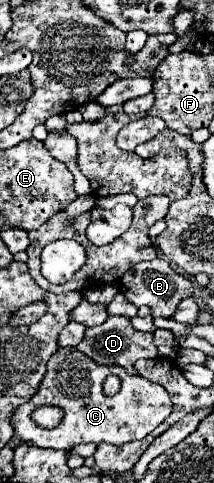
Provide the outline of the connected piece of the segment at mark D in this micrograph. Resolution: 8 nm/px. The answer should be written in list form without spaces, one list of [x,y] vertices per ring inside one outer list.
[[[109,316],[101,326],[87,328],[85,338],[79,342],[77,350],[81,350],[85,356],[89,356],[93,362],[105,366],[105,364],[115,364],[127,370],[127,374],[137,374],[133,364],[139,358],[157,358],[157,348],[153,344],[153,334],[151,332],[137,332],[133,330],[129,318],[125,316]]]

